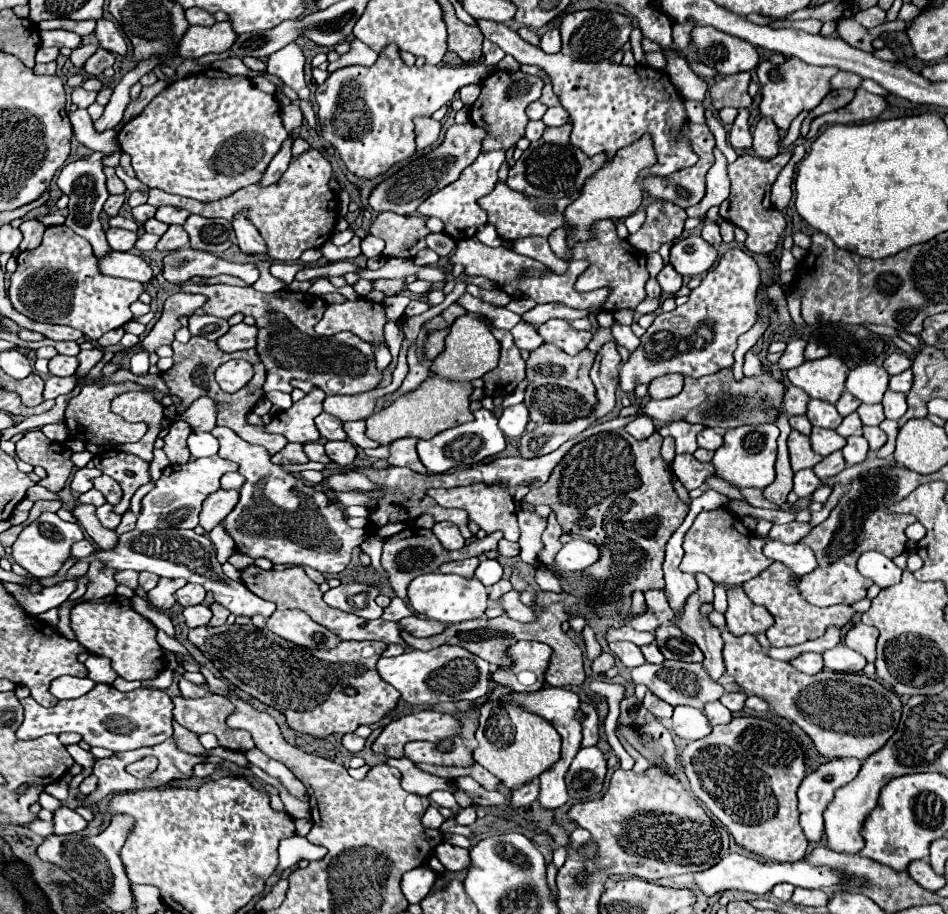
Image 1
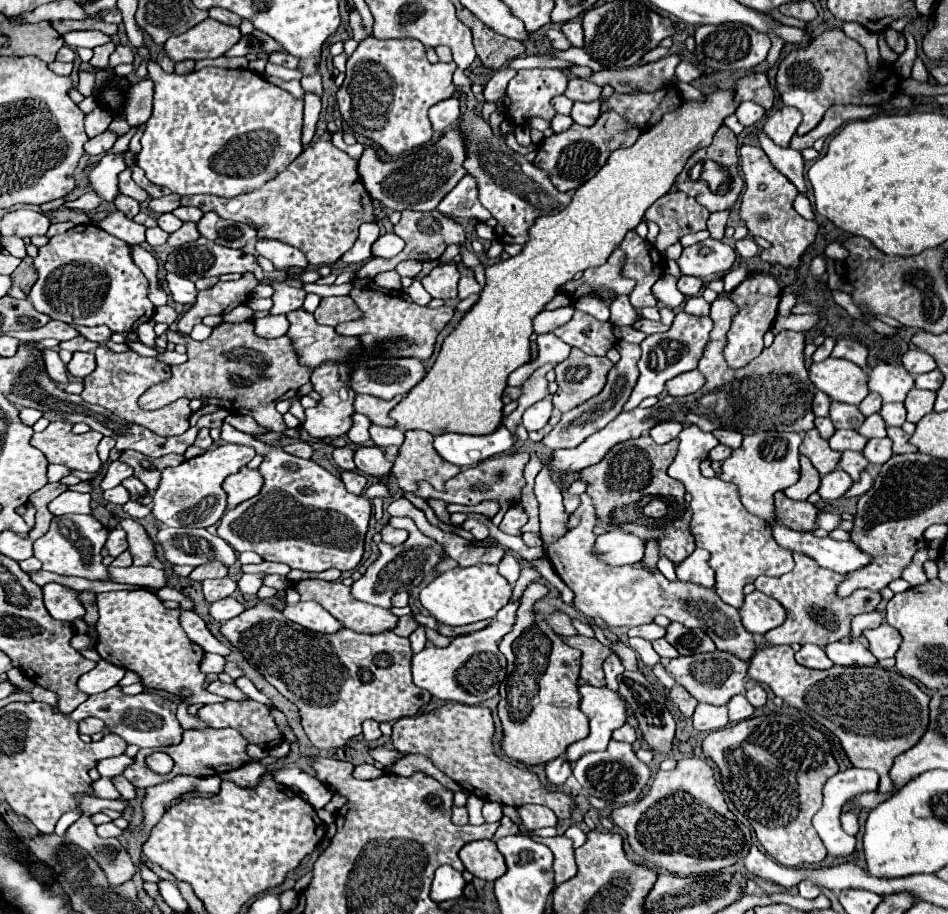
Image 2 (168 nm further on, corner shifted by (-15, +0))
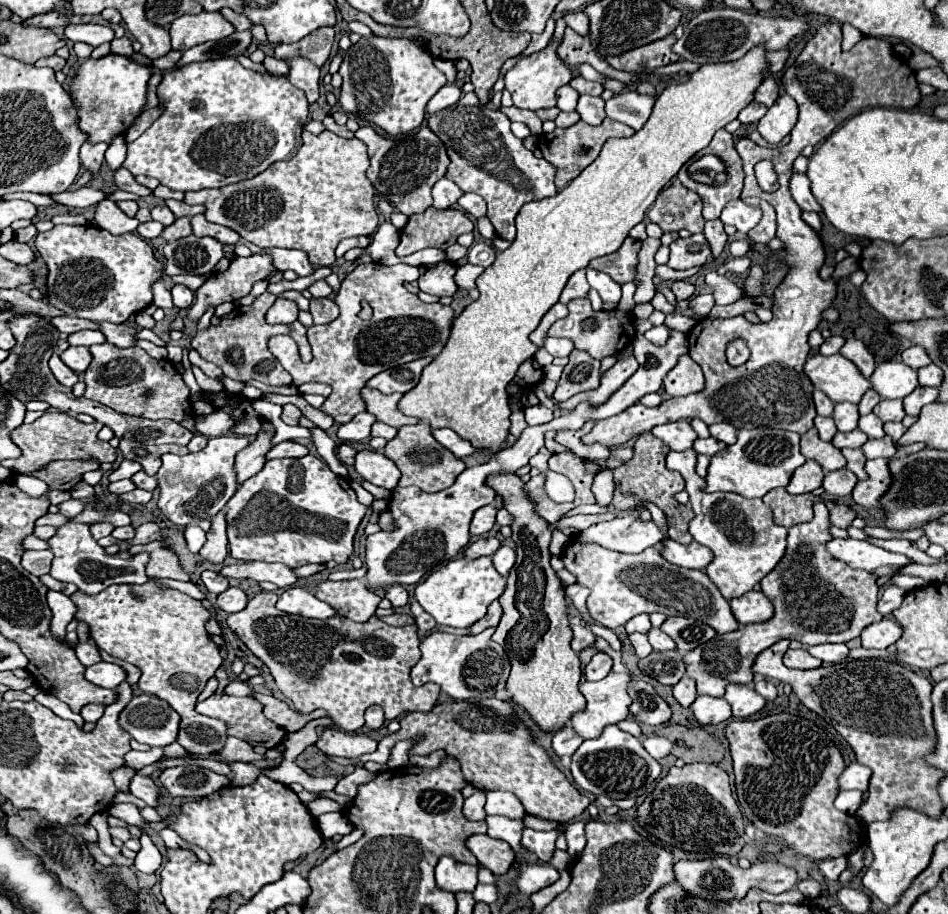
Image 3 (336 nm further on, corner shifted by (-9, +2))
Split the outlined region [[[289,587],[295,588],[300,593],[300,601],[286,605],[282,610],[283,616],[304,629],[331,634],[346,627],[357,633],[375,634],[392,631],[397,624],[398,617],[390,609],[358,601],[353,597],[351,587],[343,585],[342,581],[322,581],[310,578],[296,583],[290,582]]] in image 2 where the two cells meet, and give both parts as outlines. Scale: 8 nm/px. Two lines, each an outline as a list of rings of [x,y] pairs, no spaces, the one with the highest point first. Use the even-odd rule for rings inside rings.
[[[310,578],[296,583],[290,582],[289,587],[295,588],[300,593],[300,600],[316,601],[335,619],[341,621],[343,627],[357,631],[357,633],[375,634],[392,631],[397,624],[398,617],[390,609],[358,601],[353,597],[351,587],[343,585],[342,581],[322,581]]]
[[[298,601],[288,604],[282,610],[283,616],[293,623],[301,625],[316,633],[336,633],[343,627],[341,621],[335,619],[327,609],[316,601]]]

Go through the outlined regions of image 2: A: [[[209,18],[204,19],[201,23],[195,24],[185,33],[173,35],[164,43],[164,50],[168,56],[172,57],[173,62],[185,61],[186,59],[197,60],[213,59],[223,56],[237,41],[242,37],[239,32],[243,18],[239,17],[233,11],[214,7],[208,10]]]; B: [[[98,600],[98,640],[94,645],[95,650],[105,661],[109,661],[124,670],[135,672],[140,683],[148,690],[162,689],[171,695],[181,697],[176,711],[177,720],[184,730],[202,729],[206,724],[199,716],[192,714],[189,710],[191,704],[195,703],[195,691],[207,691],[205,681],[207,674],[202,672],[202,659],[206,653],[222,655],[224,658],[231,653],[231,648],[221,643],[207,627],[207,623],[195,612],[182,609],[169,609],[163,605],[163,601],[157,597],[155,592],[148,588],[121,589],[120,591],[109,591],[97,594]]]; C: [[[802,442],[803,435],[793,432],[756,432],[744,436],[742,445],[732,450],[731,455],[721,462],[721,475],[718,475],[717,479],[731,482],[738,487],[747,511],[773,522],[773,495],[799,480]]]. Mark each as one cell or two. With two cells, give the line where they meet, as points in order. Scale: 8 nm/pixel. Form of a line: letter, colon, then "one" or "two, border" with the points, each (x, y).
A: two, border (209, 18), (211, 17), (238, 27)
B: two, border (181, 609), (179, 620), (182, 629), (206, 652)
C: one

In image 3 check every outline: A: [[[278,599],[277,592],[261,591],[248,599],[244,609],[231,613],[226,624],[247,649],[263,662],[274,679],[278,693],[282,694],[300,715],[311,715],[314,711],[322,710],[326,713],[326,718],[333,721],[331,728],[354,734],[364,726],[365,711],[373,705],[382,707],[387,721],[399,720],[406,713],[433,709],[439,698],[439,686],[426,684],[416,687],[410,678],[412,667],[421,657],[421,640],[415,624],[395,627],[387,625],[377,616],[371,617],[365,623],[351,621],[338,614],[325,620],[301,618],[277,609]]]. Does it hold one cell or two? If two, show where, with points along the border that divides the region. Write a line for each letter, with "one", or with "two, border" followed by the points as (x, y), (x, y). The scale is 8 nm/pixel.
A: one

